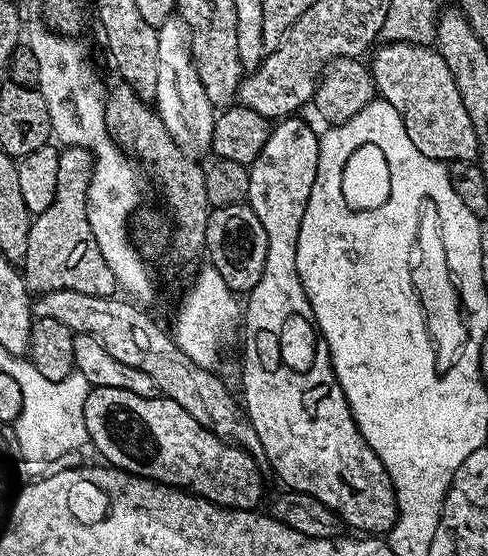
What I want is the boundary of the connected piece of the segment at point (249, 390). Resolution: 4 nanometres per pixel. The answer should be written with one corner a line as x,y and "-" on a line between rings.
291,116
281,119
271,129
267,142
263,150
255,156
248,169
250,171
250,197
248,204
256,216
260,216
260,224
264,224
264,232
268,236
268,256
264,264
264,272
260,276
260,284
256,288
248,291
248,297
244,302
244,338
246,334
246,347
242,350
242,394
241,401
244,403
246,415
252,420
252,428
256,428
256,436
260,436
262,453
265,461
270,461
270,466
274,469
274,474
283,482
283,487
291,491
306,493
322,501
328,508
337,511
337,515
348,527
355,526
355,531
366,534
384,534
395,525
398,518
398,503
395,500
394,486
391,484
387,470
380,463
380,458
376,456
370,445
364,440
364,436
358,430
354,418
350,415
350,410
346,407
346,400
342,397
342,389
336,380
336,372
332,368
332,360
328,352
328,344
323,340
322,334
318,331
318,325
312,312
312,304
308,304
308,296
302,287
300,276
296,272
296,244
300,236
300,224
304,216
304,208
308,204
308,196
312,192
312,184
316,180
316,168
318,167
318,139
319,135
314,134
314,130
306,122
301,122
301,117

